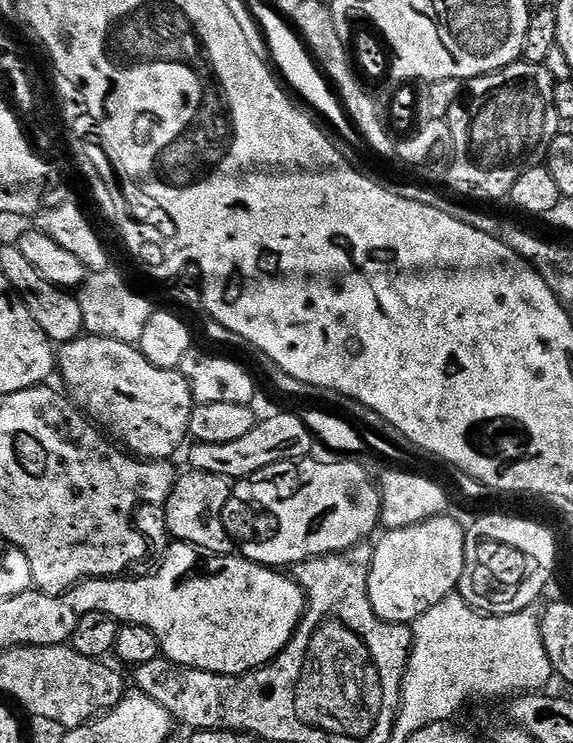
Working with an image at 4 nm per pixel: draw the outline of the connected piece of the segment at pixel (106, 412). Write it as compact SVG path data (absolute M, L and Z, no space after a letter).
M81 335L80 339L72 340L69 344L63 345L63 347L59 349L58 376L64 379L65 386L63 385L63 387L66 389L67 395L70 397L72 403L75 404L93 424L103 429L109 437L119 441L131 455L142 460L162 460L168 462L173 459L171 456L174 455L180 447L182 447L181 449L185 447L184 440L187 441L189 439L188 427L190 426L190 414L194 407L190 382L186 382L184 375L175 368L159 368L151 364L151 362L141 354L139 347L127 344L126 342L118 342L114 338L106 338L105 336Z

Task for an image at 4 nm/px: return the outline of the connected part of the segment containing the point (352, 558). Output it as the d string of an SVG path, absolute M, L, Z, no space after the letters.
M358 542L345 552L335 552L333 556L316 556L312 560L303 560L295 565L294 579L297 584L316 584L320 588L320 608L336 608L336 612L355 628L360 628L360 620L364 620L364 641L370 646L370 654L378 666L378 674L382 674L385 686L395 689L398 684L398 668L396 660L406 662L412 653L412 629L407 624L387 624L380 620L376 624L368 624L372 620L372 607L368 599L368 579L372 565L371 543Z

